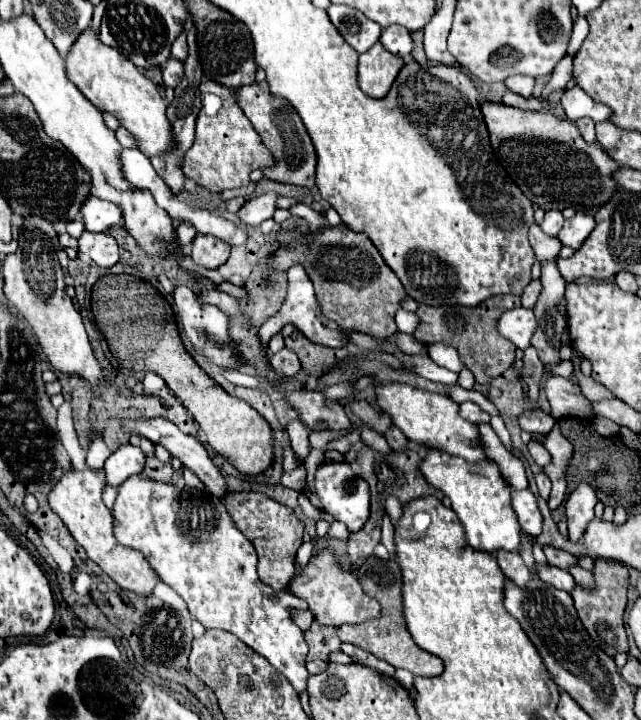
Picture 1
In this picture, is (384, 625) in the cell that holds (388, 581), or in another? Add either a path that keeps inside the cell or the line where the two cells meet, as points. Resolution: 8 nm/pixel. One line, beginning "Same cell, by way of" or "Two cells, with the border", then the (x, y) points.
Same cell, by way of (387, 603)

